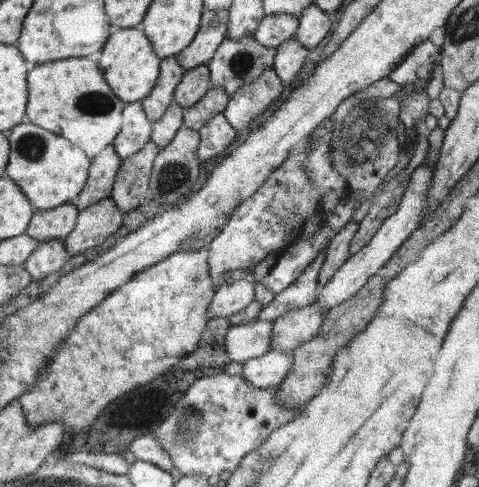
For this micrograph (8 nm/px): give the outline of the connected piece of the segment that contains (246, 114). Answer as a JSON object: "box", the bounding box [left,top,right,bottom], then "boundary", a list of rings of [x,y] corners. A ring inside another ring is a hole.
{"box":[223,67,284,131],"boundary":[[[274,67],[264,69],[256,80],[234,92],[223,113],[236,131],[244,130],[252,119],[280,97],[284,87]]]}

